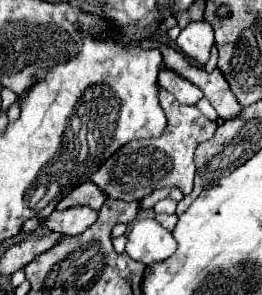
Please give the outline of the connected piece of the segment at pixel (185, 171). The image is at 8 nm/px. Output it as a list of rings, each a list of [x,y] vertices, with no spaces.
[[[160,88],[160,106],[168,116],[168,126],[160,138],[152,140],[134,140],[122,146],[112,158],[108,158],[98,172],[90,176],[94,184],[98,184],[110,198],[118,200],[142,200],[146,194],[164,188],[178,186],[184,194],[192,192],[194,180],[194,150],[204,140],[210,140],[218,128],[216,122],[202,116],[196,106],[180,104],[170,92]]]

